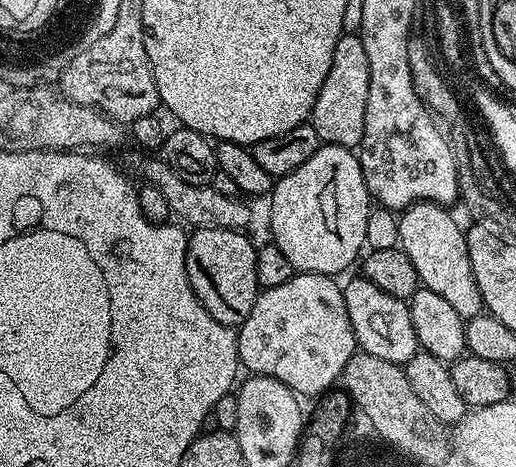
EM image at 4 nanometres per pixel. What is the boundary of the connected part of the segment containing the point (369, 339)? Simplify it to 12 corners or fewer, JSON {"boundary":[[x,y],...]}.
{"boundary":[[356,276],[342,287],[358,349],[406,364],[411,307]]}

